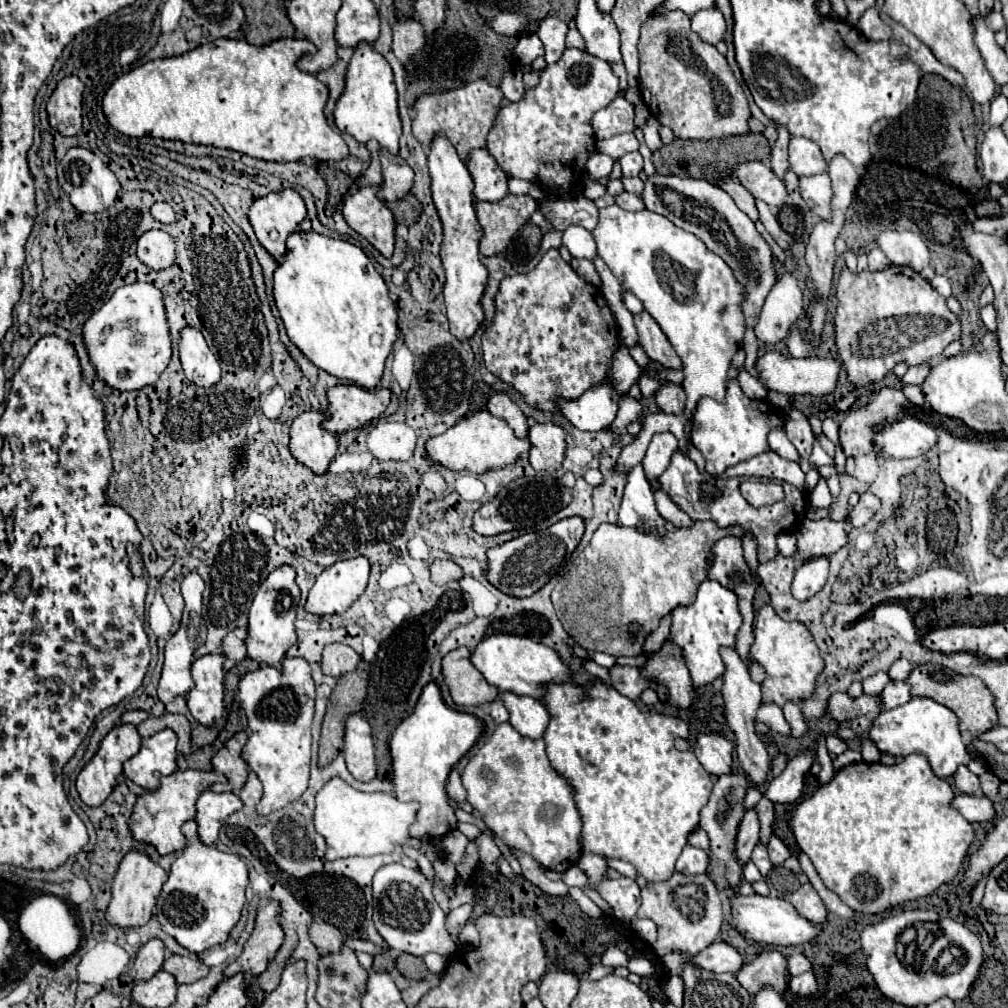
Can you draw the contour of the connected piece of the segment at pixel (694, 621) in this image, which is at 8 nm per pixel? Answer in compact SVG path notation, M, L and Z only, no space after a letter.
M705 580L698 588L693 604L677 606L673 610L671 636L685 652L695 688L703 688L705 684L711 684L717 676L725 672L725 662L719 650L723 646L735 648L735 636L741 624L743 624L743 616L739 612L735 592L721 586L717 580Z

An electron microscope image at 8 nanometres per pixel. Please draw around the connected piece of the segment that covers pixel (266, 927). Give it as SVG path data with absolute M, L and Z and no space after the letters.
M259 900L257 916L255 916L255 928L249 936L249 940L243 946L243 952L237 960L233 960L225 976L243 974L245 978L257 978L261 972L265 972L267 962L275 956L277 948L283 944L283 930L277 922L277 910L279 904L275 900Z

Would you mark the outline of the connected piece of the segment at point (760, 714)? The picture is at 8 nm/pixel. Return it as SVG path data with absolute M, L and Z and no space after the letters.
M761 704L757 710L757 720L775 732L781 732L781 734L791 732L791 728L789 728L787 720L783 718L783 712L777 704Z

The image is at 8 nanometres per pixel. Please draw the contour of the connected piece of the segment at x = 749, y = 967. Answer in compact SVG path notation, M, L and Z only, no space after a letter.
M777 950L759 952L755 960L747 962L739 968L735 978L749 994L757 992L757 988L761 988L761 984L769 984L769 986L777 988L777 992L785 992L787 982L789 982L787 958L785 958L785 954L781 954Z

